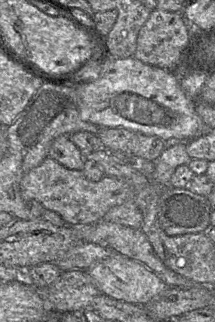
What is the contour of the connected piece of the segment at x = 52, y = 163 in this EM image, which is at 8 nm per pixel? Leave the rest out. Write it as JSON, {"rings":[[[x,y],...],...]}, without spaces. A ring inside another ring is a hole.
{"rings":[[[50,157],[44,159],[39,166],[24,175],[20,183],[20,191],[24,202],[29,200],[39,201],[45,209],[58,213],[68,226],[96,224],[103,219],[106,212],[112,207],[134,200],[134,190],[125,181],[104,175],[99,181],[93,182],[88,180],[82,171],[68,169]]]}

